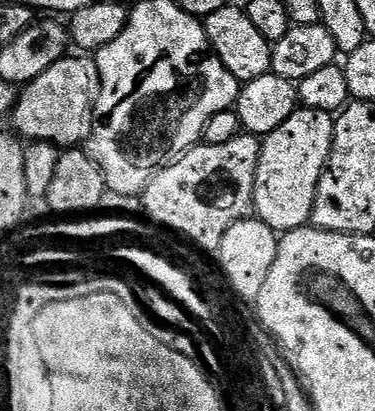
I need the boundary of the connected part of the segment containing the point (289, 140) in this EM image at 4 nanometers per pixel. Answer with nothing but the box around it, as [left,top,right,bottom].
[264,106,336,229]

